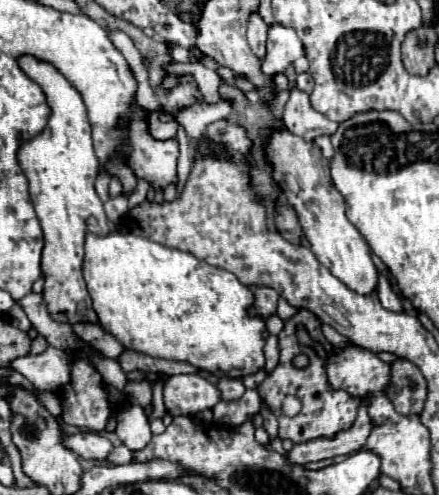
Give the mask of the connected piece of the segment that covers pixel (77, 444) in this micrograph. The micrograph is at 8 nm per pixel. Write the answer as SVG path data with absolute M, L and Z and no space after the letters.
M80 432L74 436L64 436L64 444L86 460L106 460L110 450L114 448L108 438L96 432Z

